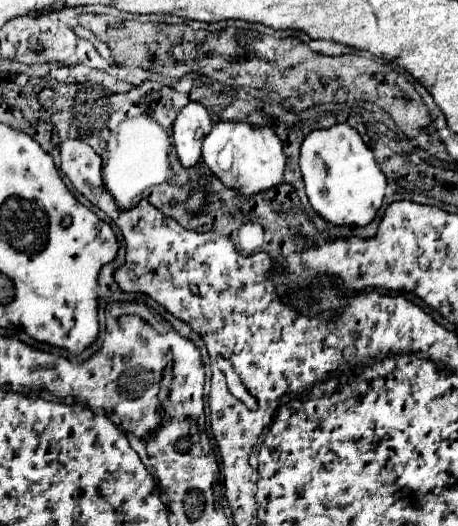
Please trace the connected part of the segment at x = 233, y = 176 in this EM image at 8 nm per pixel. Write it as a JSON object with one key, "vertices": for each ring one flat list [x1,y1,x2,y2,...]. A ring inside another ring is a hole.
{"vertices":[[219,120,203,138,203,162,225,186,253,196,281,184,285,154,279,136,271,128,253,126,243,120]]}

